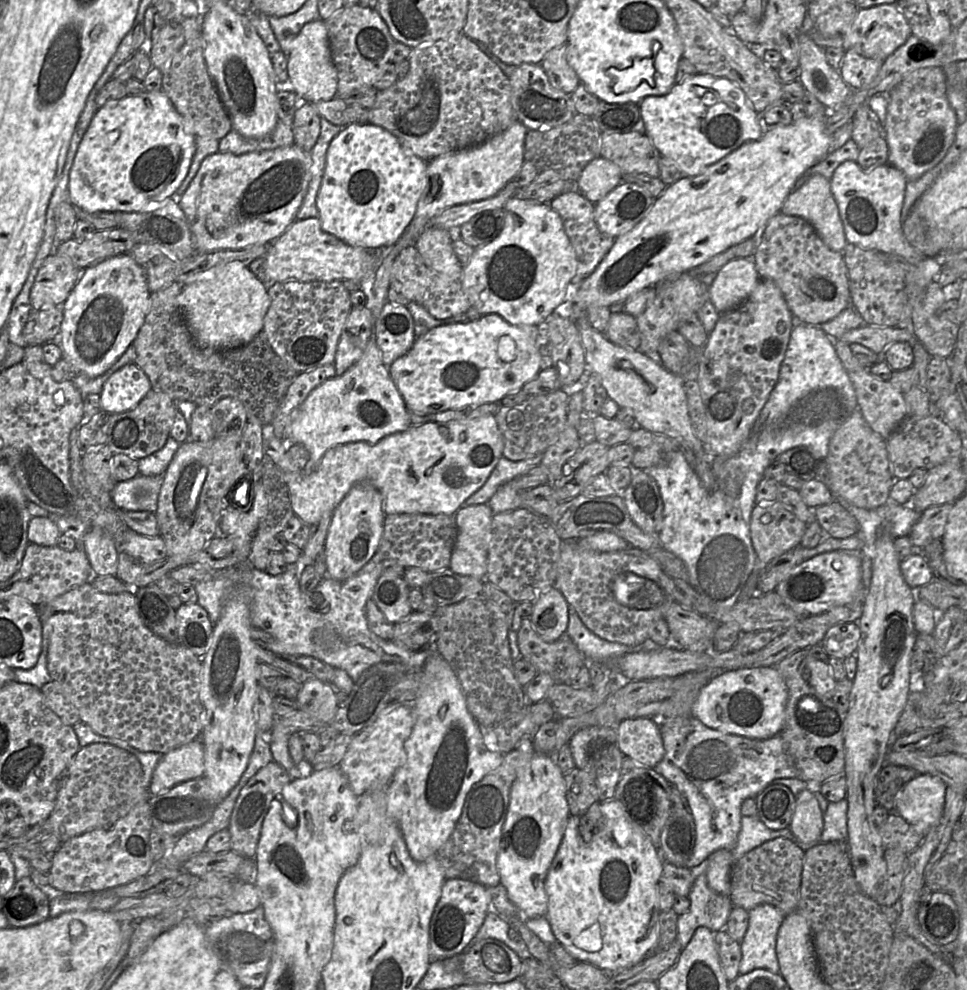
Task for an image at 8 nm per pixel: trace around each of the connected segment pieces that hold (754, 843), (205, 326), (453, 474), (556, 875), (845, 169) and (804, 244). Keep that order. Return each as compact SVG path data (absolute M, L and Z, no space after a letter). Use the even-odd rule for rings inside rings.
M758 815L742 816L738 840L735 847L731 850L734 861L738 861L746 853L764 842L778 837L789 839L799 845L789 828L771 830L758 818Z
M229 262L208 270L202 274L201 280L185 285L179 295L178 304L198 346L213 350L229 350L248 344L263 330L270 297L268 285L263 283L249 267L241 262Z
M493 415L447 423L428 421L419 426L411 425L407 430L390 434L373 444L355 442L332 447L311 473L282 472L289 487L294 515L309 526L317 524L323 517L331 516L352 486L361 482L379 491L385 515L455 515L465 501L487 481L503 455L503 447L503 435Z
M616 799L596 802L590 806L582 816L569 816L563 840L554 857L545 879L545 890L548 897L547 918L556 940L573 956L577 962L590 963L603 971L610 973L632 967L641 962L655 946L658 941L658 924L660 915L660 903L658 894L658 883L660 882L663 871L663 862L658 850L653 845L649 836L636 824L623 805ZM581 817L586 822L591 822L597 827L590 841L585 841L579 832Z
M846 160L836 168L830 186L848 243L901 256L913 265L926 257L906 240L903 233L901 211L907 182L903 172L889 163L863 170L857 162Z
M781 212L772 217L753 255L753 261L760 277L771 279L779 287L797 322L821 325L851 306L848 269L843 254L829 249L814 227L801 217Z

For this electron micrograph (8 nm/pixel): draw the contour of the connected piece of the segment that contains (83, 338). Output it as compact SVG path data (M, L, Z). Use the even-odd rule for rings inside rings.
M129 254L106 258L87 267L66 301L62 305L63 321L57 338L53 341L62 350L62 359L68 361L78 372L90 378L105 373L133 344L145 322L151 305L151 292L143 268Z

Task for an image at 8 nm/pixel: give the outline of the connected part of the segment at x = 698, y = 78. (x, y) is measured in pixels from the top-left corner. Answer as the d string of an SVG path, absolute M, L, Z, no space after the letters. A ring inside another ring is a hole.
M697 73L675 83L663 96L646 96L639 103L646 134L663 158L673 161L684 176L695 176L717 163L746 142L761 138L764 131L758 114L742 89L725 78Z

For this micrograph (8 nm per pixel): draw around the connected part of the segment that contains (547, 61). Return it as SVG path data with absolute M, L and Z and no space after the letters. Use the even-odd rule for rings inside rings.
M566 43L554 47L543 57L541 66L550 84L570 95L575 91L580 80L567 62L566 50Z

